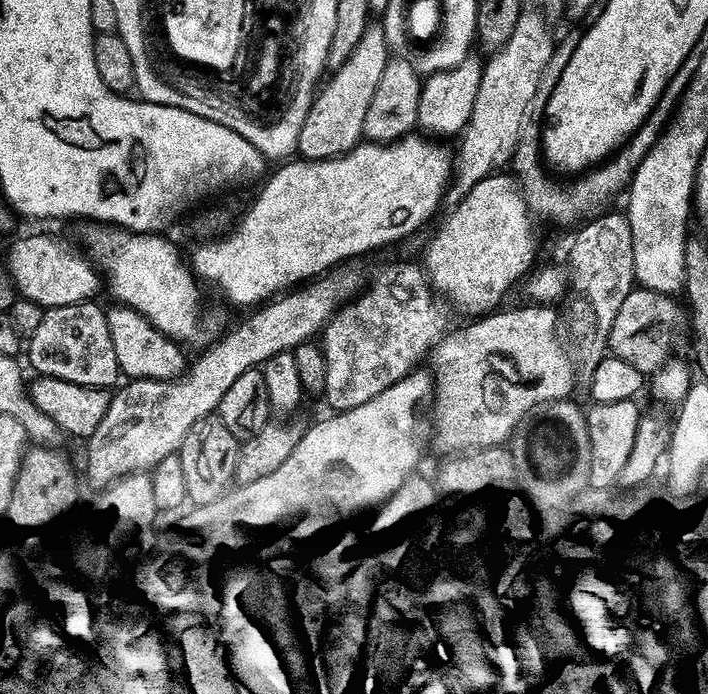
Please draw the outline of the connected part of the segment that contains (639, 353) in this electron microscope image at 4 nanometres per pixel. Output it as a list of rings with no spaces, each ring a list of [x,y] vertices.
[[[636,286],[623,299],[622,306],[614,317],[613,325],[610,326],[609,353],[630,362],[630,366],[645,374],[651,374],[661,365],[667,364],[673,355],[672,343],[676,340],[676,331],[686,324],[681,301],[679,304],[676,299],[675,295],[667,292],[655,292],[649,288]]]

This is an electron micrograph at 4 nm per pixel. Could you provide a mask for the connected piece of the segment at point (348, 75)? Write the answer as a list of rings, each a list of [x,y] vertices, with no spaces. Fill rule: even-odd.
[[[376,22],[369,23],[362,38],[358,38],[354,50],[350,50],[350,56],[346,58],[344,65],[335,69],[331,73],[332,77],[329,75],[323,81],[325,84],[320,97],[309,103],[309,113],[306,114],[297,140],[297,149],[303,159],[329,160],[332,156],[349,152],[361,143],[366,110],[370,106],[370,98],[374,98],[378,78],[382,78],[382,70],[386,70],[386,62],[389,58],[388,37],[385,36],[383,27]]]

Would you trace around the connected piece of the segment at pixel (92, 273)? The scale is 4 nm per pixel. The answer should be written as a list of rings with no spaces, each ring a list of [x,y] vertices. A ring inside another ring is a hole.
[[[24,236],[14,241],[8,252],[6,271],[17,293],[25,300],[38,302],[46,310],[91,301],[95,297],[92,295],[102,288],[102,276],[93,261],[77,248],[56,236]]]

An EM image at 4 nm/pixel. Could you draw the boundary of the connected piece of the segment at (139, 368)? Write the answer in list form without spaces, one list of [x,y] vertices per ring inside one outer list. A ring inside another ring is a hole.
[[[113,303],[107,309],[108,325],[110,326],[110,340],[114,342],[114,354],[118,358],[121,373],[128,380],[173,380],[175,376],[182,375],[189,367],[189,357],[184,357],[184,352],[177,341],[164,336],[141,312],[135,312],[125,304]]]

